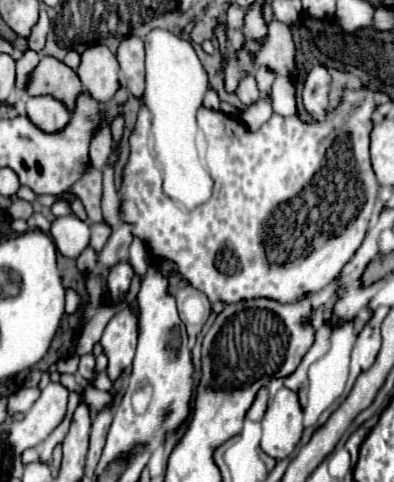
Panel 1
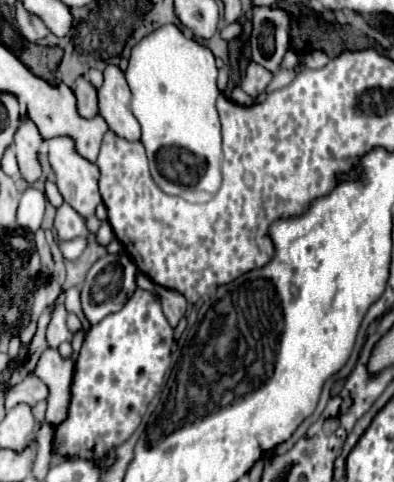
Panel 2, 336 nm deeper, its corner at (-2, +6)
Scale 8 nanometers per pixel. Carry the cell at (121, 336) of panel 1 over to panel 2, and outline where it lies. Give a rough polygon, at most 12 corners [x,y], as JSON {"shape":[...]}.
{"shape":[[153,293],[93,325],[51,453],[101,461],[171,367]]}

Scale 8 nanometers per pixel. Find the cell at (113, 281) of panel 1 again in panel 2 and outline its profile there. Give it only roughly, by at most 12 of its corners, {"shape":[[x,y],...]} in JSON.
{"shape":[[105,255],[81,285],[91,325],[115,313],[137,289],[127,255]]}

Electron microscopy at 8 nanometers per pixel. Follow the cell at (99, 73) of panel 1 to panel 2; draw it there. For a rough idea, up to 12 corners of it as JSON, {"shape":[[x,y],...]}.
{"shape":[[119,67],[105,69],[99,115],[123,139],[139,141],[131,91]]}

